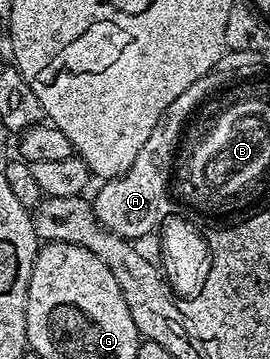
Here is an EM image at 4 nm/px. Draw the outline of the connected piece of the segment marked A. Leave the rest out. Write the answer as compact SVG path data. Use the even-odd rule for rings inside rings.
M213 71L199 82L197 87L189 91L180 98L169 109L170 116L158 119L156 129L150 131L150 139L142 146L142 151L138 151L134 163L130 163L130 171L126 171L120 177L114 177L103 182L104 185L97 191L96 197L92 201L92 209L96 212L96 219L104 228L111 233L117 233L119 237L127 239L137 239L144 237L148 232L155 230L163 222L166 216L164 204L167 203L168 189L170 193L170 182L173 175L168 172L171 165L168 163L168 153L173 152L176 135L182 131L184 124L188 121L188 116L199 107L204 101L204 92L212 89L222 81L221 74Z

